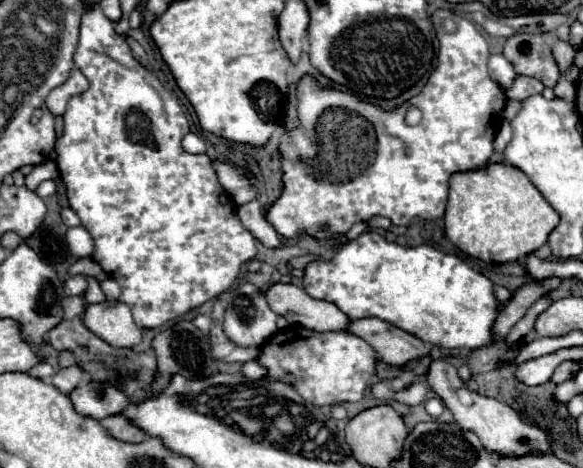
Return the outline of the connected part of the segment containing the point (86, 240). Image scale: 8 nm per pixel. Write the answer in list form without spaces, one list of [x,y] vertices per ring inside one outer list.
[[[71,227],[66,233],[66,241],[68,250],[75,259],[79,257],[91,257],[93,253],[93,239],[91,235],[85,231],[85,227]]]

